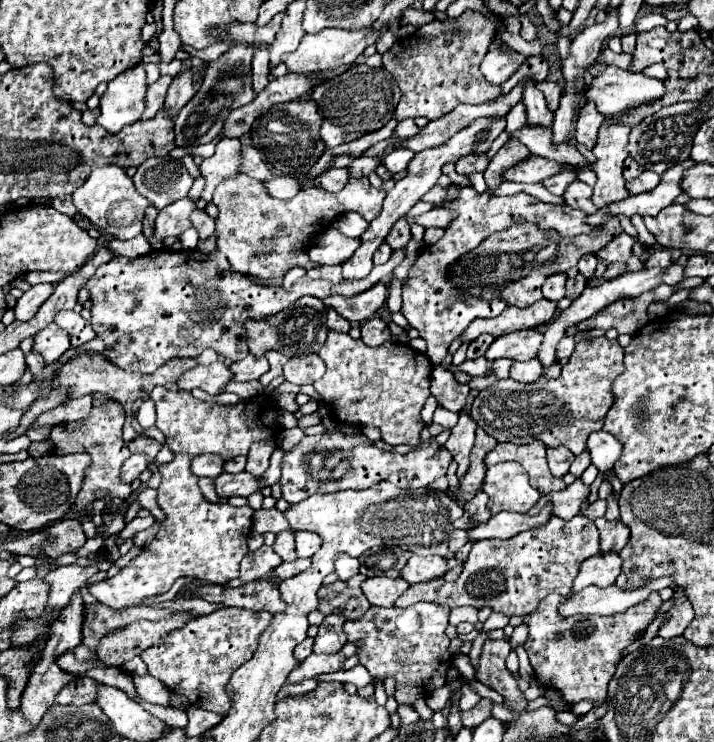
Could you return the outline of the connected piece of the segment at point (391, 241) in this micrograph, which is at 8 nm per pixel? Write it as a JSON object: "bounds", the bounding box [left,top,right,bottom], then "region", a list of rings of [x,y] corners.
{"bounds":[385,218,411,250],"region":[[[403,218],[403,220],[399,220],[399,224],[395,224],[395,228],[391,228],[391,232],[387,234],[387,240],[385,240],[385,242],[387,242],[393,250],[397,250],[397,248],[407,246],[409,240],[411,240],[409,224],[407,224],[407,220]]]}

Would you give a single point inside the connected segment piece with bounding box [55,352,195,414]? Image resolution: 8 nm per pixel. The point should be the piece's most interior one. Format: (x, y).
(87, 373)

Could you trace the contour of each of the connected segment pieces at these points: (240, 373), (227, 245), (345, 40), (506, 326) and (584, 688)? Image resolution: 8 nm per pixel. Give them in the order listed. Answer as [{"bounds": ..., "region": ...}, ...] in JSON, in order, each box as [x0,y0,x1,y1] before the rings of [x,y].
[{"bounds":[229,354,269,382],"region":[[[247,354],[243,360],[233,362],[229,368],[233,372],[233,380],[237,380],[237,382],[249,382],[249,380],[259,380],[259,376],[269,370],[269,364],[267,364],[265,356],[257,358],[257,356]]]},{"bounds":[213,174,387,284],"region":[[[239,174],[235,180],[221,182],[213,194],[213,204],[219,208],[217,250],[227,256],[233,270],[265,284],[279,284],[285,272],[299,264],[305,270],[321,270],[321,278],[329,282],[341,282],[341,266],[319,266],[313,264],[305,252],[295,254],[295,240],[309,240],[315,234],[325,232],[339,214],[349,210],[363,214],[363,218],[371,222],[375,220],[375,216],[379,216],[385,196],[387,192],[373,188],[367,178],[353,178],[337,194],[329,194],[321,188],[307,186],[299,190],[299,194],[293,200],[277,200],[267,194],[259,180],[253,180],[247,174]]]},{"bounds":[283,28,385,74],"region":[[[327,28],[321,30],[319,34],[305,34],[297,52],[283,56],[283,64],[287,66],[289,72],[297,72],[297,74],[307,74],[313,70],[331,70],[331,68],[339,68],[343,64],[351,64],[359,54],[363,54],[363,50],[369,44],[375,44],[377,38],[385,32],[385,28],[381,32],[373,32],[371,28],[363,28],[357,32],[349,32],[349,30],[339,30],[339,28]]]},{"bounds":[463,300,557,340],"region":[[[539,300],[529,308],[517,308],[509,306],[495,318],[477,318],[469,324],[469,328],[463,332],[463,340],[475,340],[481,334],[511,334],[517,330],[531,330],[543,324],[549,324],[555,316],[557,302],[551,300]]]},{"bounds":[523,592,661,704],"region":[[[653,592],[645,602],[623,614],[577,618],[559,616],[559,604],[563,604],[563,598],[565,596],[549,594],[527,618],[523,618],[529,628],[525,650],[535,672],[535,680],[545,688],[559,690],[567,704],[575,704],[579,700],[603,704],[607,698],[607,684],[611,682],[611,676],[621,660],[621,650],[633,642],[633,636],[639,630],[649,626],[661,606],[661,598]]]}]

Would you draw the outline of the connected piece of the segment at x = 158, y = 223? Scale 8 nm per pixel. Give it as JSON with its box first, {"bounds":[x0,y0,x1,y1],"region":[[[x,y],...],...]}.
{"bounds":[155,198,195,240],"region":[[[189,198],[177,200],[163,208],[155,220],[155,236],[165,240],[169,236],[180,236],[186,229],[192,227],[190,215],[195,209],[195,202]]]}

